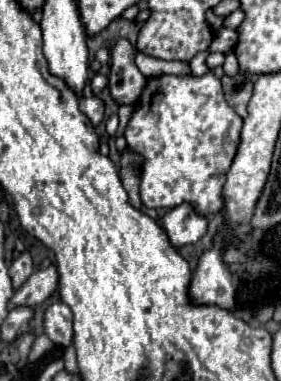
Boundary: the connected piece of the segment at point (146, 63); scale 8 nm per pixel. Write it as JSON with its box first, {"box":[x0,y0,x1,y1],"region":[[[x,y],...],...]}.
{"box":[135,52,190,78],"region":[[[141,52],[137,54],[135,64],[147,78],[158,76],[159,74],[187,75],[190,73],[190,67],[187,62],[159,60],[151,56],[145,56]]]}

